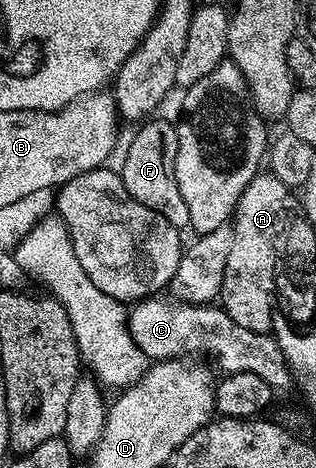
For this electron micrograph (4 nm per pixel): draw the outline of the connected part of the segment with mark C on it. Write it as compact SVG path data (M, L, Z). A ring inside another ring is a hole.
M150 297L132 304L128 308L128 326L131 337L149 361L163 359L184 359L198 357L197 355L213 355L213 359L222 367L225 375L231 373L255 373L255 377L263 377L267 385L281 389L291 383L289 362L283 357L276 339L272 334L251 333L251 329L243 329L243 325L235 325L225 308L220 305L198 305L195 303L180 303L172 297Z

